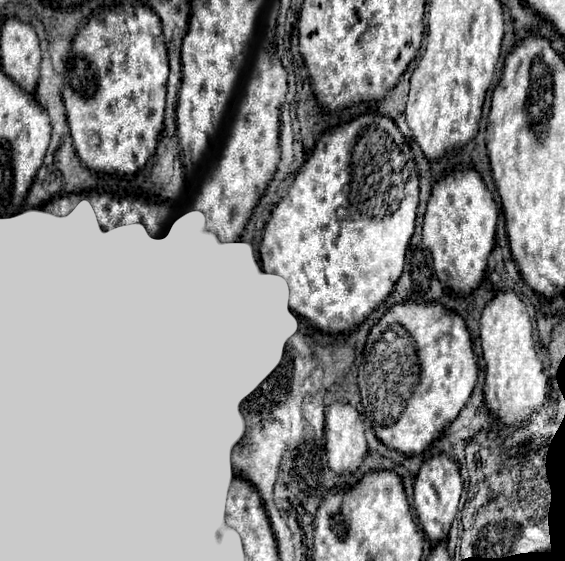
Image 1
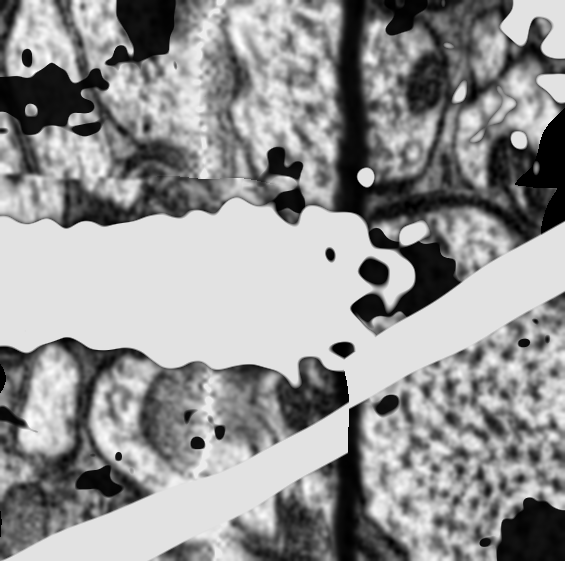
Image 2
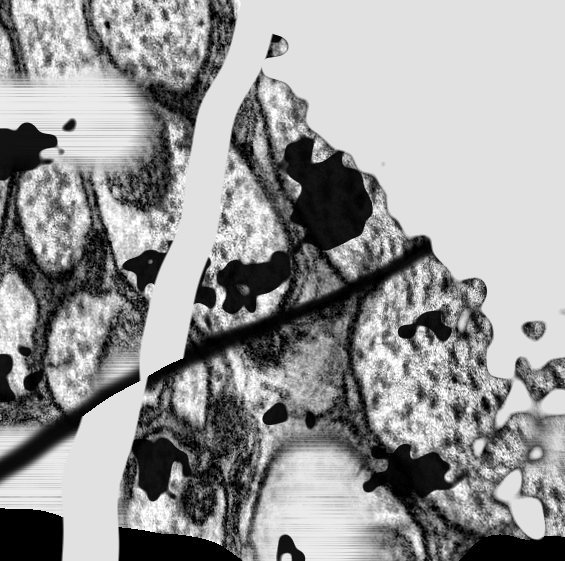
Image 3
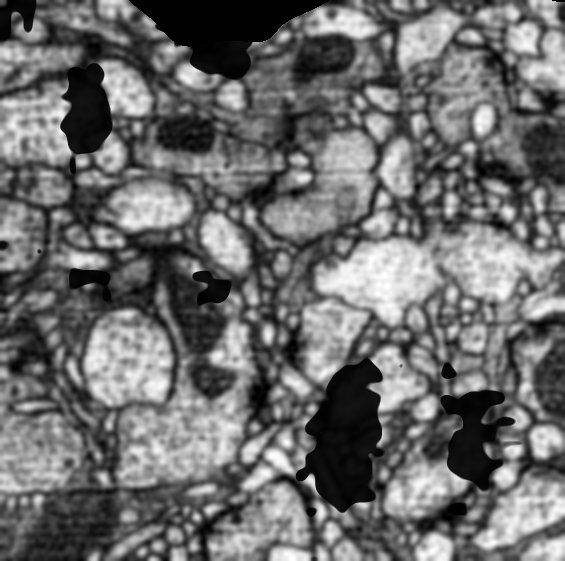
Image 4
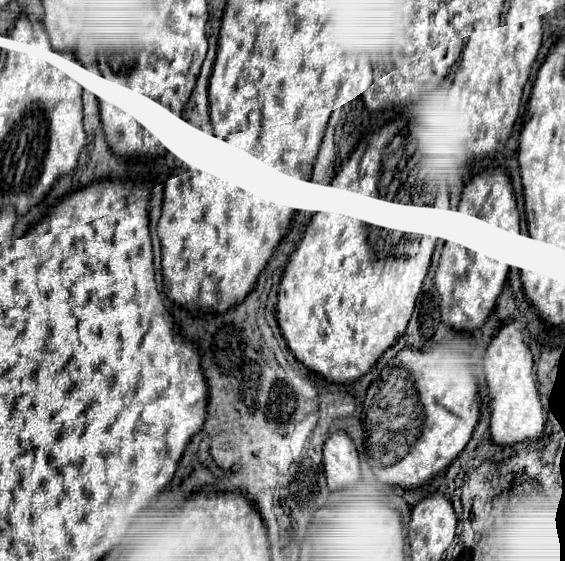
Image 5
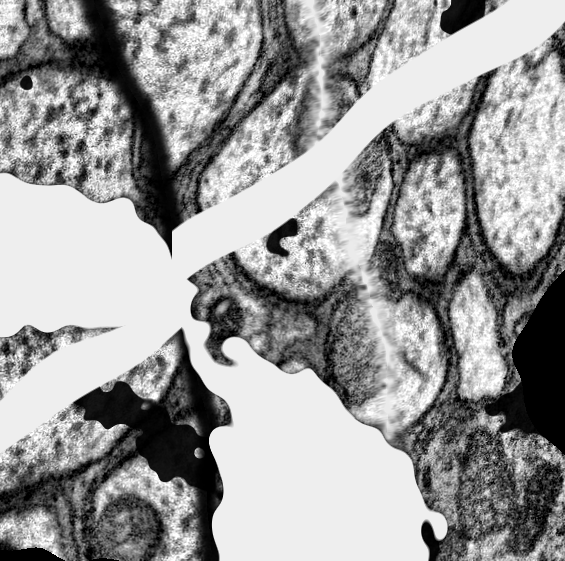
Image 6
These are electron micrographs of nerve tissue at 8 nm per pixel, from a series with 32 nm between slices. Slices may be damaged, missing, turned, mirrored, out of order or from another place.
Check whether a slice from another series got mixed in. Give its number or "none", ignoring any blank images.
4

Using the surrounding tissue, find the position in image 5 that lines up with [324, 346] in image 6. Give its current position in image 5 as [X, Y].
[358, 418]

